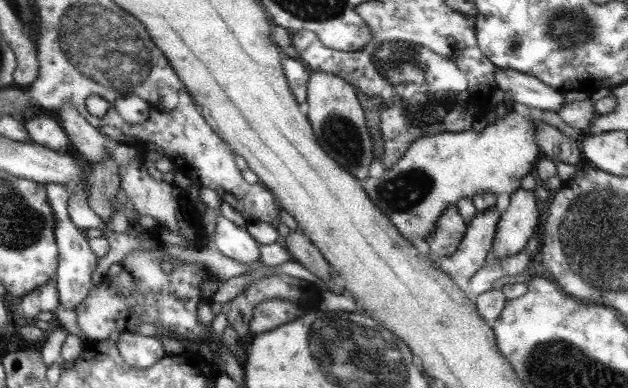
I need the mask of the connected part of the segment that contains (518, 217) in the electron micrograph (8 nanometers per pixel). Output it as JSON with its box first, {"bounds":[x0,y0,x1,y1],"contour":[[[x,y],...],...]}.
{"bounds":[487,189,537,259],"contour":[[[515,189],[496,225],[487,259],[502,258],[524,249],[526,241],[535,233],[537,202],[533,190]]]}

